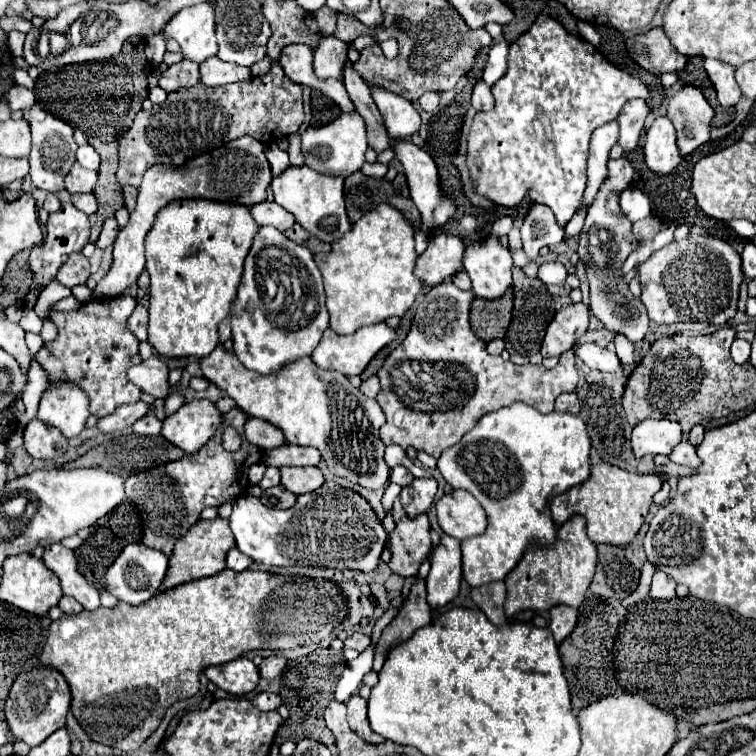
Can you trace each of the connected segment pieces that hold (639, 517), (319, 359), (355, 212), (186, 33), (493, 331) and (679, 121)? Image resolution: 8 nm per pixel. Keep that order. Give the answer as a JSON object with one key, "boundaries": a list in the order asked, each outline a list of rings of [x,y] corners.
{"boundaries":[[[[604,461],[592,465],[592,473],[584,485],[576,485],[566,493],[560,493],[552,499],[550,511],[556,525],[562,525],[572,513],[580,513],[586,519],[588,537],[594,543],[610,543],[610,545],[626,545],[630,543],[638,529],[642,527],[648,509],[652,505],[652,495],[662,487],[658,475],[640,475],[630,473],[620,467],[608,465]]],[[[376,323],[376,325],[366,325],[360,327],[356,333],[352,335],[338,335],[334,329],[326,329],[322,335],[322,341],[318,343],[318,347],[312,353],[312,361],[316,363],[318,369],[328,369],[328,371],[338,371],[346,377],[352,375],[362,375],[362,371],[368,367],[368,363],[374,359],[374,355],[386,347],[388,343],[392,343],[396,339],[396,331],[392,327],[388,327],[386,323]]],[[[356,171],[344,183],[344,197],[346,197],[348,217],[352,223],[358,221],[368,211],[372,211],[376,205],[390,203],[392,207],[400,209],[414,227],[420,225],[420,217],[418,217],[420,213],[416,205],[410,199],[404,199],[402,195],[398,195],[390,181],[366,177],[362,171]]],[[[210,1],[176,13],[176,17],[172,17],[172,21],[168,21],[168,25],[164,27],[164,33],[180,43],[184,59],[198,65],[218,53],[218,43],[214,37],[214,13]]],[[[508,289],[498,299],[474,299],[470,309],[470,325],[472,331],[484,339],[492,341],[496,337],[504,337],[512,317],[512,289]]],[[[694,85],[682,87],[668,103],[668,119],[678,133],[678,147],[682,155],[690,155],[700,145],[710,141],[710,121],[714,109]]]]}

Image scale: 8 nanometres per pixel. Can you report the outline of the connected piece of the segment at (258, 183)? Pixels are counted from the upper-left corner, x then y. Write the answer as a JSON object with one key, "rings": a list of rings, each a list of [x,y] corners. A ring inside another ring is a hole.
{"rings":[[[252,137],[234,139],[228,145],[220,147],[218,159],[211,162],[210,153],[204,153],[190,159],[188,168],[198,167],[192,171],[186,169],[170,169],[166,165],[154,165],[144,173],[144,179],[138,189],[138,203],[136,209],[130,213],[130,221],[124,229],[120,229],[114,241],[114,261],[108,275],[98,283],[94,289],[96,299],[112,299],[122,295],[128,287],[132,287],[138,275],[144,269],[144,237],[152,227],[154,215],[174,199],[192,199],[192,197],[206,197],[214,201],[238,203],[238,205],[256,205],[266,199],[266,187],[272,181],[272,171],[264,155],[264,145]],[[204,166],[204,167],[200,167]],[[208,175],[208,177],[206,177]]]}

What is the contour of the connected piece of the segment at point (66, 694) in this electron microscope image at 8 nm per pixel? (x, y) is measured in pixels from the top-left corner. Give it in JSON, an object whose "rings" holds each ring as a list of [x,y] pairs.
{"rings":[[[34,665],[32,669],[20,673],[6,699],[6,721],[10,733],[24,741],[28,747],[40,745],[56,729],[66,725],[66,713],[70,709],[70,687],[64,675],[54,667]]]}

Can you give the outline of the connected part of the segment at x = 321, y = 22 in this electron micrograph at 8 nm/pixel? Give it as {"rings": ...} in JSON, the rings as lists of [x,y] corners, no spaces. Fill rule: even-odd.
{"rings":[[[322,7],[318,13],[314,13],[314,17],[316,17],[318,27],[320,27],[320,33],[324,37],[328,37],[328,35],[334,33],[334,29],[336,29],[336,13],[332,9]]]}

